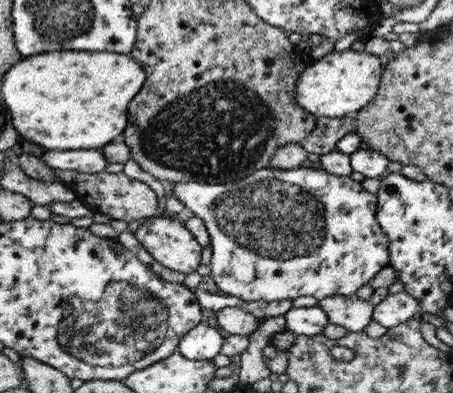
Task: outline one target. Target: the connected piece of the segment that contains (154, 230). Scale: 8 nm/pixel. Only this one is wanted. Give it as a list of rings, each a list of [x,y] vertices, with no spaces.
[[[156,217],[145,221],[132,234],[153,259],[169,270],[186,275],[195,272],[200,264],[202,248],[179,221]]]

